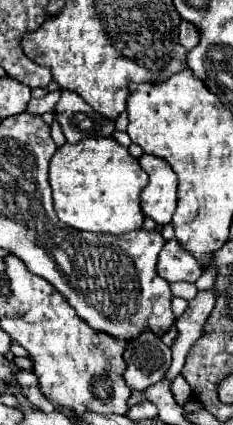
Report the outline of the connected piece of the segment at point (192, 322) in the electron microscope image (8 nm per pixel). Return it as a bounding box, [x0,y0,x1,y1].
[164,288,216,382]

